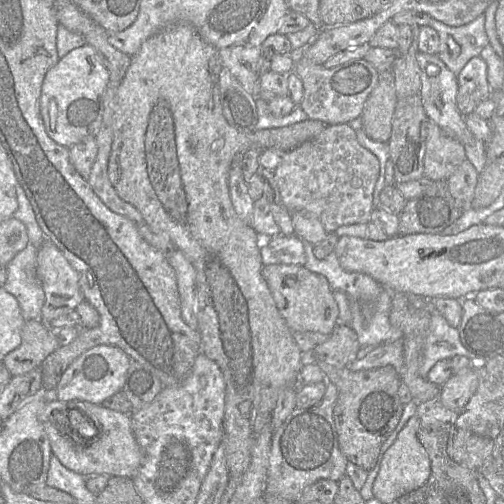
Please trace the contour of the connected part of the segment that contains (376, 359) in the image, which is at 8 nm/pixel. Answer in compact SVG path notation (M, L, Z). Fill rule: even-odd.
M400 339L377 346L365 357L355 359L347 367L351 371L362 371L392 366L400 375L403 362L403 341Z

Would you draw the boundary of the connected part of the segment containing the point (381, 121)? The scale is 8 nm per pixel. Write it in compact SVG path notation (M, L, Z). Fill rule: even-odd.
M380 73L378 83L366 99L361 113L362 129L369 138L388 142L397 102L392 73Z

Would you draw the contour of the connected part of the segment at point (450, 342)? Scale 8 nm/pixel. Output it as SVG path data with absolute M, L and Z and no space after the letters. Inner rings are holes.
M433 312L423 346L423 361L418 370L419 376L428 379L429 371L438 361L452 359L456 355L471 360L474 356L462 345L458 328L450 326L443 316Z

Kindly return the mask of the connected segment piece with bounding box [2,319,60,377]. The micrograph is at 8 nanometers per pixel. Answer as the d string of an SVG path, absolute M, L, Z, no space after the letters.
M40 319L24 322L20 345L8 353L2 364L14 376L39 369L44 359L60 347L50 327Z

